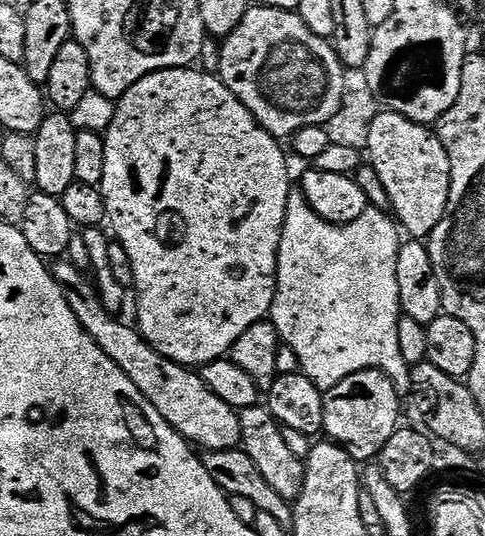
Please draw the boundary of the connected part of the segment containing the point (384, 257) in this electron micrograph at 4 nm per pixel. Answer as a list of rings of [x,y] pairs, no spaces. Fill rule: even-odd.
[[[292,190],[289,197],[289,205],[285,213],[285,225],[281,233],[281,245],[279,246],[279,269],[275,277],[275,300],[271,306],[270,322],[275,324],[275,328],[279,331],[279,338],[284,344],[291,346],[291,351],[295,354],[295,359],[299,362],[298,370],[309,377],[309,381],[313,381],[313,385],[317,385],[319,390],[327,392],[333,389],[341,381],[345,381],[345,377],[349,377],[358,371],[382,371],[388,375],[393,381],[396,391],[406,393],[410,387],[413,387],[413,371],[409,366],[407,368],[407,359],[403,356],[403,347],[399,344],[399,319],[401,320],[401,308],[399,306],[399,286],[397,285],[397,257],[401,246],[400,228],[397,226],[396,220],[392,218],[388,212],[378,211],[377,208],[367,206],[365,213],[361,213],[361,217],[357,217],[357,221],[349,221],[348,223],[326,223],[324,219],[314,211],[307,199],[304,197],[302,190]]]

